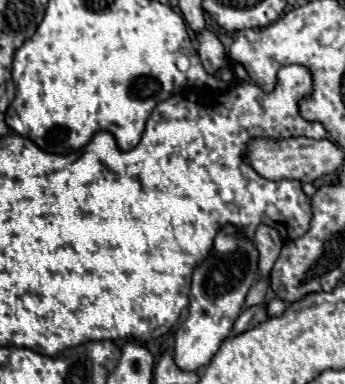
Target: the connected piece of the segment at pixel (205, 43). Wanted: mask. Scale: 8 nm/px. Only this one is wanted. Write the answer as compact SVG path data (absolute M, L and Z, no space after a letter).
M201 31L197 35L197 41L199 41L199 57L201 57L201 63L205 67L207 73L217 73L221 67L225 67L229 64L227 61L227 53L221 45L221 41L211 33L211 31Z

